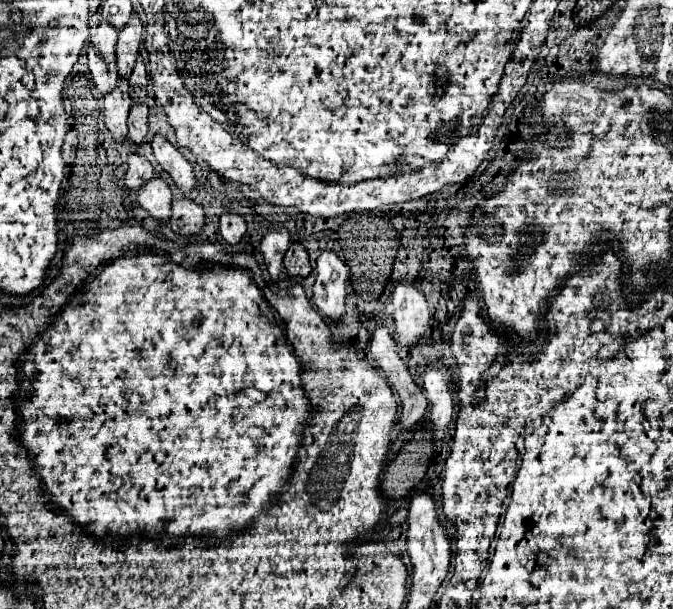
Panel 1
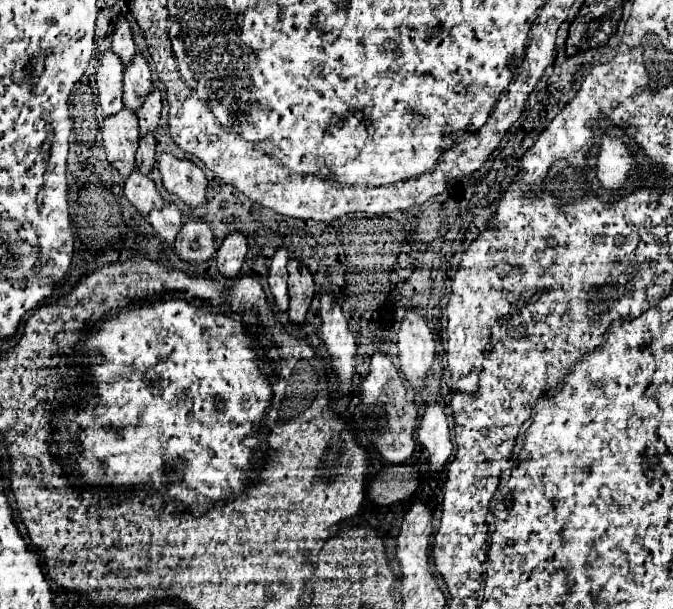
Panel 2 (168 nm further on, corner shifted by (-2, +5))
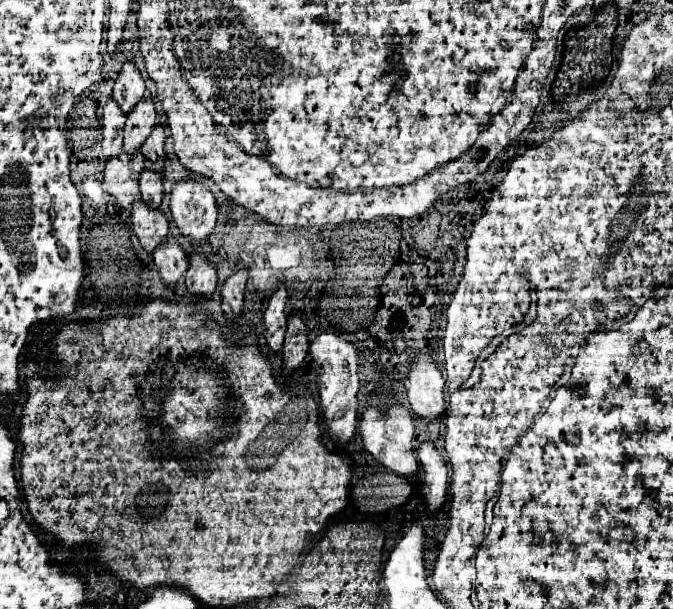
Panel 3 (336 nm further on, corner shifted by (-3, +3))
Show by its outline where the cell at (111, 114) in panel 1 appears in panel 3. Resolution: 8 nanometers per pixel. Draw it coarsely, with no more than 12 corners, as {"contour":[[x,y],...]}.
{"contour":[[122,151],[106,159],[102,187],[130,211],[140,199],[144,155]]}

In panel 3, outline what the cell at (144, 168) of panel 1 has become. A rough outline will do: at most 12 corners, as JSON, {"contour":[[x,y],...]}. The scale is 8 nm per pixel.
{"contour":[[146,201],[132,203],[132,229],[150,253],[168,235],[168,219]]}

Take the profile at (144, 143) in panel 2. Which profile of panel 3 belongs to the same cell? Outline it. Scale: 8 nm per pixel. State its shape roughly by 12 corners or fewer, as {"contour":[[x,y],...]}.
{"contour":[[152,169],[140,173],[142,199],[160,207],[162,175]]}

